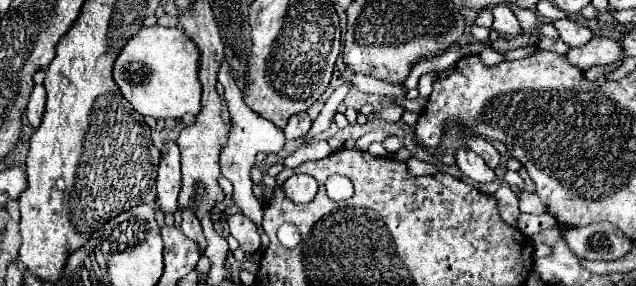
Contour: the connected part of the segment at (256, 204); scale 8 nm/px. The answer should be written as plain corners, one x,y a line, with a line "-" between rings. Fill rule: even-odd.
223,61
221,71
219,71
219,83
225,87
225,95
223,99
227,101
229,107
229,115
231,115
231,127
229,127
229,135
227,135
227,143
219,153
219,167
221,167
221,175
225,179
229,179
233,183
233,193
231,199
235,201
235,205
241,209
241,213
249,213
249,219
257,225
259,233
261,233
261,245
267,247
269,245
269,237
265,235
263,227
261,227
261,219
263,219
263,203
255,199
253,195
253,181
249,177
249,171
255,163
255,155
257,153
279,153
285,145
285,135
283,129
275,127
271,121
263,119
261,115
257,115
255,111
251,111
247,107
247,103
241,97
241,91
237,87
237,83
233,81
231,73
229,73
229,65

